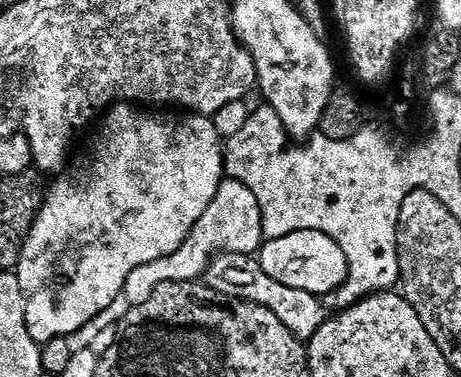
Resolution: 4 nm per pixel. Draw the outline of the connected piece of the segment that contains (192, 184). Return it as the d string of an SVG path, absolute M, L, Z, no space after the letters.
M115 104L101 115L97 123L98 131L90 138L90 143L86 146L86 151L73 162L65 172L59 173L54 182L54 187L47 189L44 194L44 201L38 210L36 220L32 224L30 234L26 237L26 242L22 246L22 255L18 257L16 273L20 280L20 288L26 297L26 323L28 332L32 340L39 344L48 340L57 338L69 338L72 332L84 328L88 320L100 316L116 296L122 294L124 284L136 268L144 264L152 264L152 260L160 260L164 256L172 256L184 244L184 240L192 232L196 220L204 216L208 204L212 204L212 196L220 188L224 181L224 142L219 138L214 127L213 117L204 114L183 113L183 118L177 118L174 112L158 112L162 114L153 114L153 109L143 108L138 104Z

